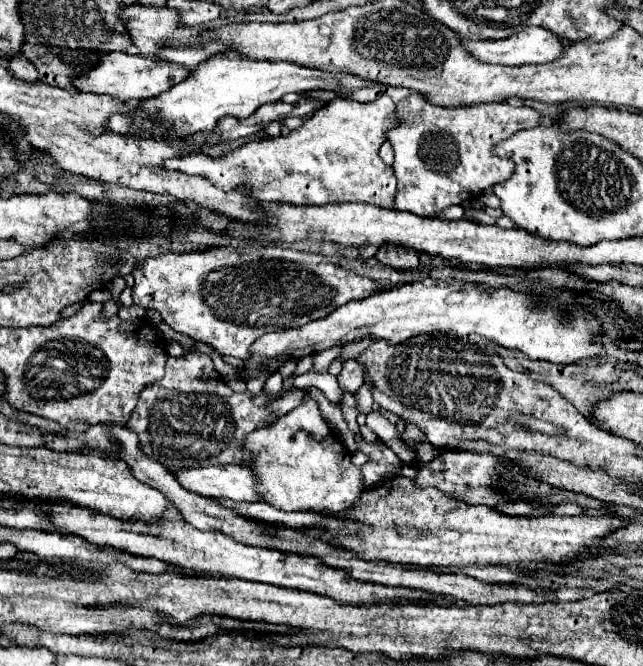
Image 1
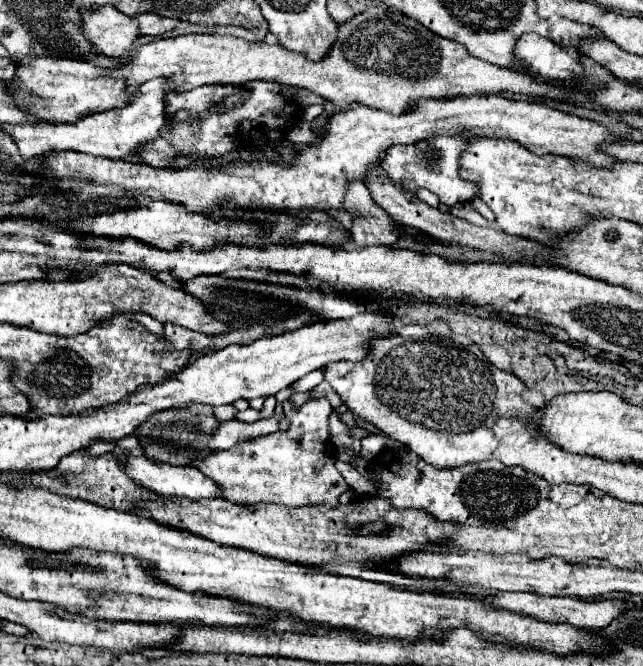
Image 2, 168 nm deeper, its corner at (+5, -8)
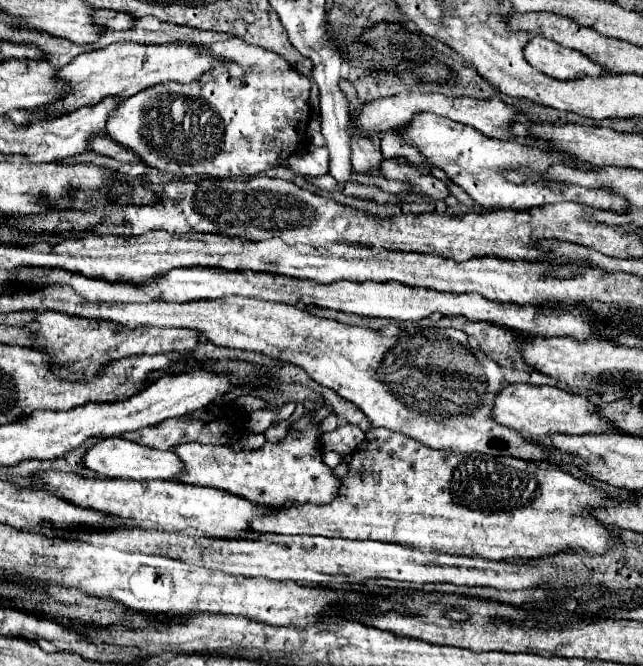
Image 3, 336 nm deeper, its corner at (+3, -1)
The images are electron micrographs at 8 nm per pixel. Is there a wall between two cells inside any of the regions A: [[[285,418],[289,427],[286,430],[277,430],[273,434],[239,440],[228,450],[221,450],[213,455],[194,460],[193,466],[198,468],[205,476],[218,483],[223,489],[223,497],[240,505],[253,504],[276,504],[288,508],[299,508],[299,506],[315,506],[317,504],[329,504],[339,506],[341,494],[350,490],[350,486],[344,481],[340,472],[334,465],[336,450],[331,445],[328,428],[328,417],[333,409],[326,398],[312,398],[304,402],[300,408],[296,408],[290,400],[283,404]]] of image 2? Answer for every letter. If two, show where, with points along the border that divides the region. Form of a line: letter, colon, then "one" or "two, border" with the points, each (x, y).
A: one

